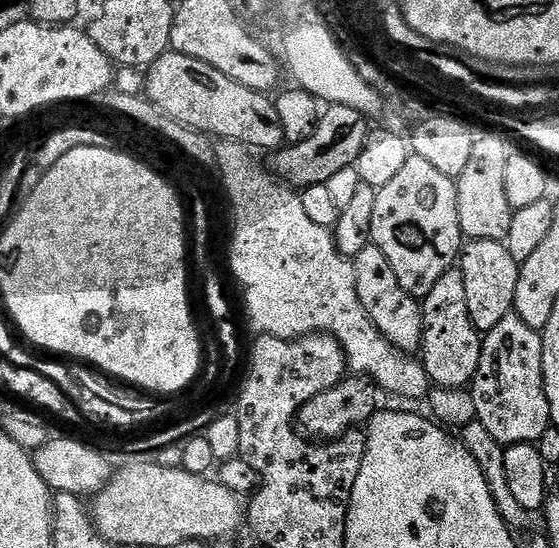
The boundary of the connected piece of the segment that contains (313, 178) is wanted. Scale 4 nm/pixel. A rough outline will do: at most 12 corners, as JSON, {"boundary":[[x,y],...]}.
{"boundary":[[359,110],[320,113],[307,142],[276,153],[297,190],[356,165],[370,131]]}

